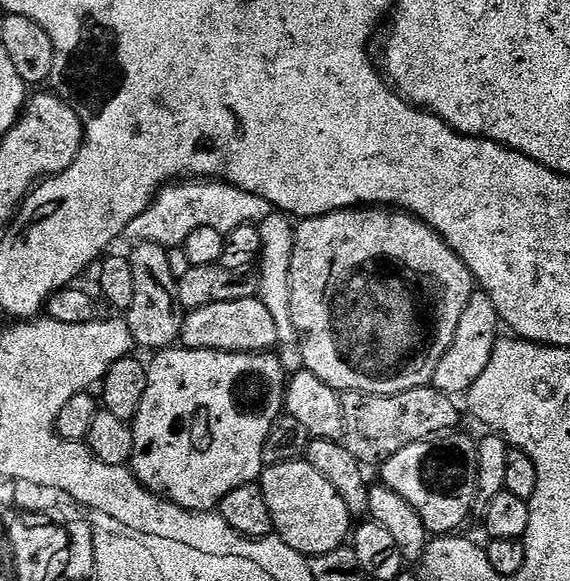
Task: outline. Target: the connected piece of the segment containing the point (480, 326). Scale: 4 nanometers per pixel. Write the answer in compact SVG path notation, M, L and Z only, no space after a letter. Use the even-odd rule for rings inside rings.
M473 291L470 302L466 302L466 310L462 310L462 318L458 318L454 340L450 342L450 348L446 350L446 354L442 354L434 370L431 387L453 398L463 397L470 390L470 386L478 382L482 370L486 370L486 365L490 363L498 339L496 331L499 328L502 328L502 321L494 310L494 302L490 302L486 293Z

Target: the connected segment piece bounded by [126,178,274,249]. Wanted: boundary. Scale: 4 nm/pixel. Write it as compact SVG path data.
M188 178L183 182L172 182L161 188L156 199L134 222L130 222L127 239L136 244L157 244L163 248L179 248L194 234L198 226L214 226L219 232L229 232L237 226L259 225L273 212L266 198L250 194L246 190L226 184L223 180Z

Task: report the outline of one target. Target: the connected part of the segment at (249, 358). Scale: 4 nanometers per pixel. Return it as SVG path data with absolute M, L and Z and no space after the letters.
M173 346L160 350L147 365L148 385L142 406L131 421L134 454L130 471L158 496L192 512L213 511L230 490L255 484L264 475L264 447L270 430L284 412L286 371L278 357L266 352L215 352Z

